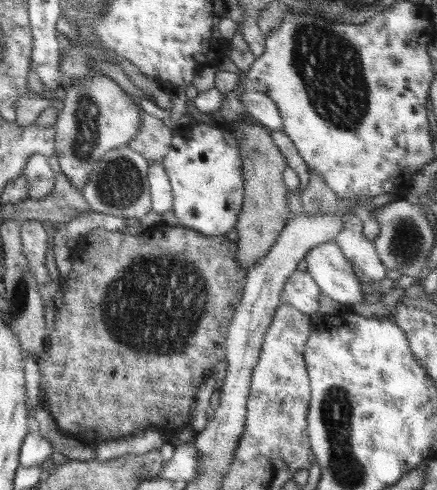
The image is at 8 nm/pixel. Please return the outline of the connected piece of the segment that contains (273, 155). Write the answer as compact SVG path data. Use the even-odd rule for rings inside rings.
M254 121L245 123L231 122L232 136L240 149L243 174L243 205L240 207L235 228L238 230L237 263L250 269L256 266L260 258L268 254L280 233L284 230L291 213L287 207L287 189L284 185L283 174L287 169L287 161L272 140L271 133Z

